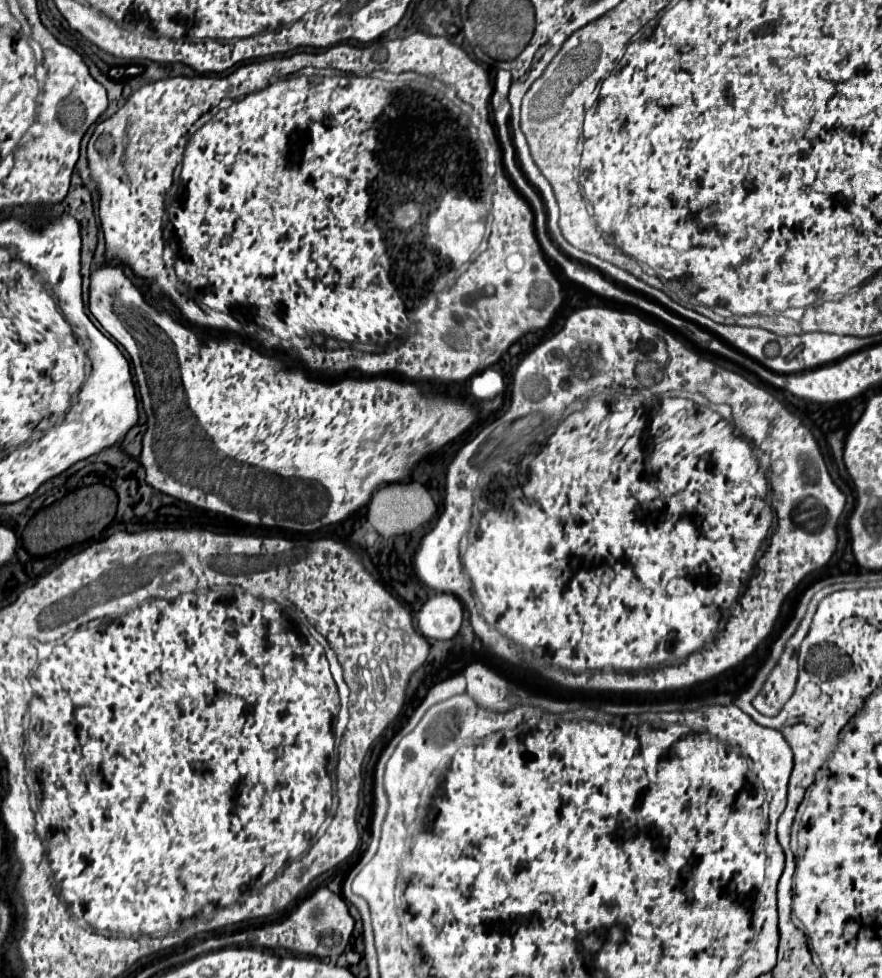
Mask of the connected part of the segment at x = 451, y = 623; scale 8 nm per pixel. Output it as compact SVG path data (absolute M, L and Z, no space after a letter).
M433 595L417 611L419 631L429 640L451 639L459 632L463 613L463 605L455 595Z

